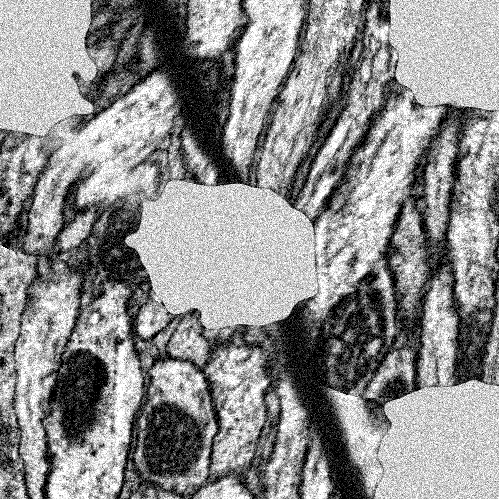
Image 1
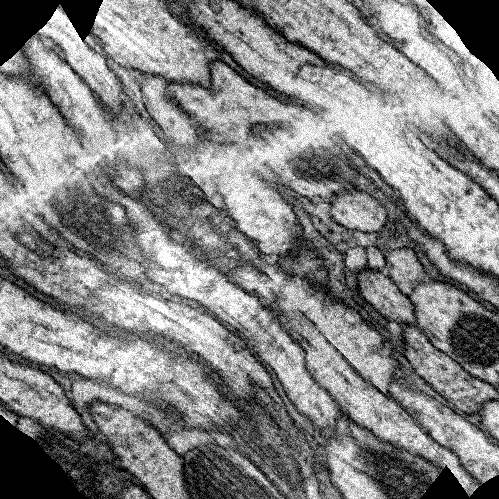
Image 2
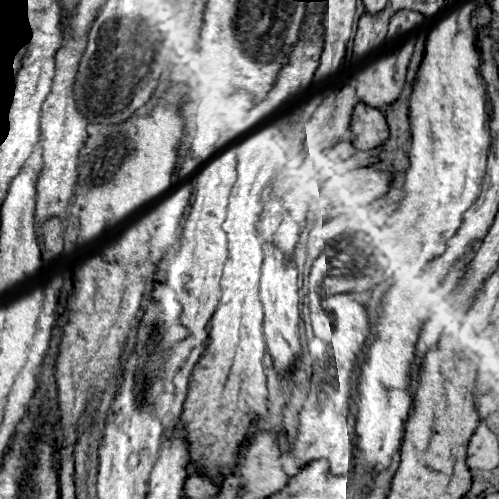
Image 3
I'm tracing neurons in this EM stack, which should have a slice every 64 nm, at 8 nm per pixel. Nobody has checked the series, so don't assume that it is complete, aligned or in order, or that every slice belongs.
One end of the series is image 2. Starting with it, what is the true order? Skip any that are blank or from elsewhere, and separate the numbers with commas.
2, 3, 1

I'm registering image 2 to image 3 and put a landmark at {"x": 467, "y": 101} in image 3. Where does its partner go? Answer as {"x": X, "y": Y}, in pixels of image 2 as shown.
{"x": 496, "y": 231}

